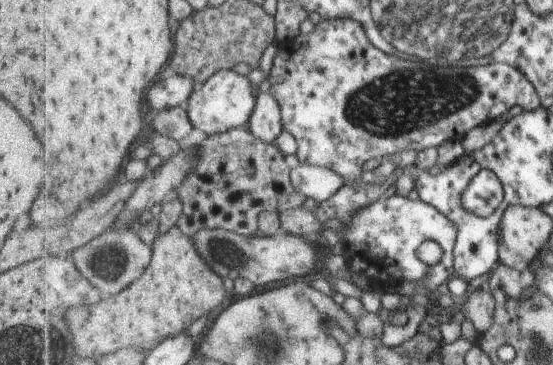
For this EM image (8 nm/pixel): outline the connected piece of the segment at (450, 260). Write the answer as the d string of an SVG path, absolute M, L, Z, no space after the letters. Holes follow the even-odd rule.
M394 194L385 201L375 200L372 205L361 209L349 225L343 223L342 230L342 238L345 243L351 244L351 248L365 247L365 252L361 251L359 254L367 256L373 264L371 268L375 270L369 272L375 278L387 280L389 274L399 284L403 281L420 282L432 290L432 286L445 284L449 282L449 278L457 276L454 267L457 225L438 208L429 208L429 203L420 198L415 201ZM425 240L435 240L443 246L444 255L438 265L427 266L417 256L417 250Z

